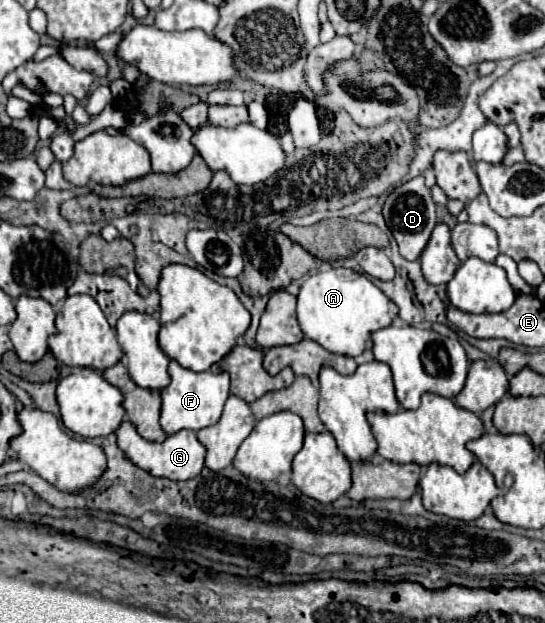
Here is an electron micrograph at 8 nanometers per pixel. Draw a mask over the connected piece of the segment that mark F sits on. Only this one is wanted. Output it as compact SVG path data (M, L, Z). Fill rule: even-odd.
M170 361L168 373L170 373L172 381L168 387L164 387L160 391L160 395L162 395L162 413L160 413L162 429L168 435L172 435L182 429L198 431L198 429L218 423L224 403L230 397L230 375L226 375L224 371L222 373L212 373L212 371L196 373L196 371L182 367L178 361Z

